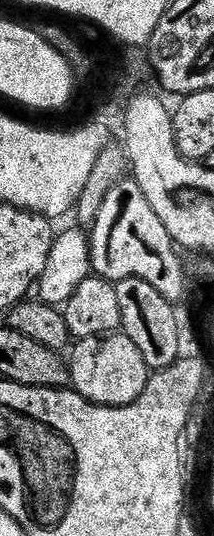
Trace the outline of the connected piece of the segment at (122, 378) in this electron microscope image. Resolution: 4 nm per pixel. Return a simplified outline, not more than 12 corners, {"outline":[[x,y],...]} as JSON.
{"outline":[[124,333],[78,339],[71,387],[101,407],[129,407],[151,369]]}

